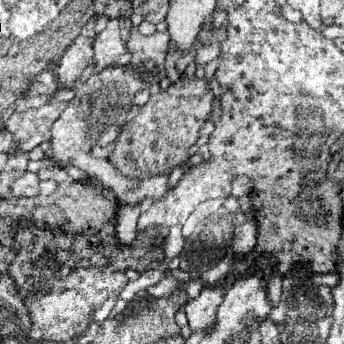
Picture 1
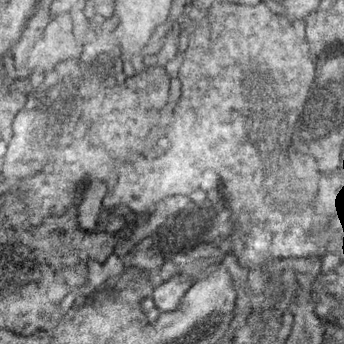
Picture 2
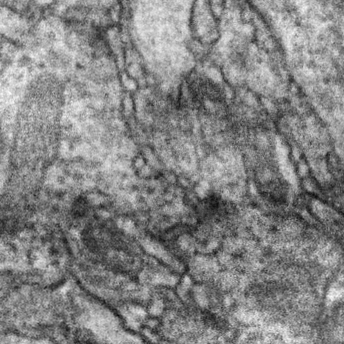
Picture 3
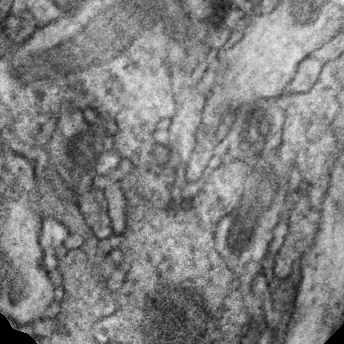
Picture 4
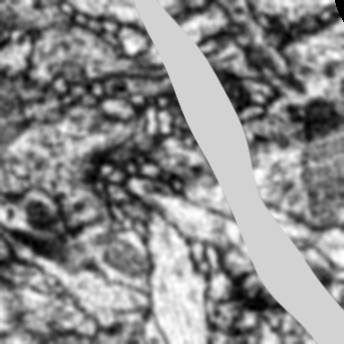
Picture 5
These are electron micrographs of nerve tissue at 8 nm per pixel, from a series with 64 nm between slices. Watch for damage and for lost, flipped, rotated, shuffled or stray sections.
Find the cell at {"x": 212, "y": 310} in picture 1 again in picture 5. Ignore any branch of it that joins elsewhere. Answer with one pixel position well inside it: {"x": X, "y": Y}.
{"x": 132, "y": 43}

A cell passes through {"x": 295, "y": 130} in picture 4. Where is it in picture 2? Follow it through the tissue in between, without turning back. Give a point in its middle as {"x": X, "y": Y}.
{"x": 67, "y": 0}

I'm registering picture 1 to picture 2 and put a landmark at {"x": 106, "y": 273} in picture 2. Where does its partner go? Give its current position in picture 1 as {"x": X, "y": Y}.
{"x": 144, "y": 281}

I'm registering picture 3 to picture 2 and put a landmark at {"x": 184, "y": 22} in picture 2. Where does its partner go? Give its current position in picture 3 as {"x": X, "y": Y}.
{"x": 120, "y": 41}

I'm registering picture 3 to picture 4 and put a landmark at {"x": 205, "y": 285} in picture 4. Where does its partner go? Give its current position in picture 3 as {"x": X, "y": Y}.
{"x": 281, "y": 246}

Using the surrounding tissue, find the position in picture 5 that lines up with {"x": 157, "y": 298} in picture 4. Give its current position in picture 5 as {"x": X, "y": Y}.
{"x": 12, "y": 111}

